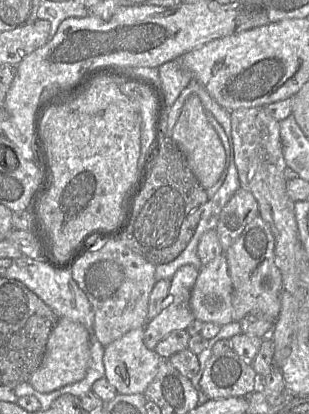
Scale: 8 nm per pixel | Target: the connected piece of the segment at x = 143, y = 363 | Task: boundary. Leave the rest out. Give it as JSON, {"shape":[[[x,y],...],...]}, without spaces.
{"shape":[[[139,327],[133,330],[128,331],[126,334],[124,334],[122,337],[116,339],[115,341],[113,341],[112,343],[110,343],[109,345],[107,345],[106,347],[104,347],[104,354],[103,354],[103,364],[104,364],[104,368],[105,368],[105,378],[109,381],[109,383],[111,385],[113,385],[115,387],[115,389],[117,390],[118,393],[120,394],[124,394],[124,395],[131,395],[131,394],[144,394],[146,388],[148,387],[148,385],[150,384],[150,382],[152,381],[152,379],[154,378],[158,367],[161,363],[162,360],[168,360],[168,359],[162,359],[156,351],[154,350],[150,350],[148,349],[145,344],[144,344],[144,331],[145,331],[145,327]]]}

